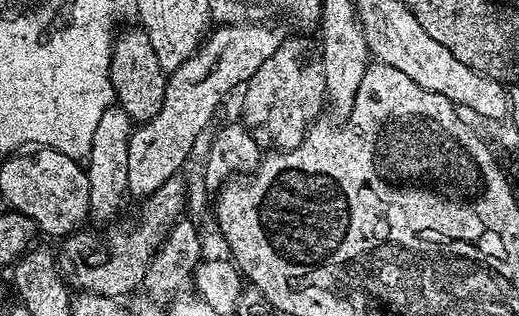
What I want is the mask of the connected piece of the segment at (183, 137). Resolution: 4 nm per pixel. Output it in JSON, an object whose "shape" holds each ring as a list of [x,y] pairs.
{"shape":[[[245,21],[234,26],[215,26],[202,40],[200,48],[193,56],[185,61],[177,70],[169,72],[164,93],[164,105],[156,117],[141,124],[131,134],[128,147],[128,192],[131,196],[147,197],[159,191],[168,181],[168,177],[179,174],[187,166],[192,149],[198,139],[203,138],[206,126],[214,119],[218,106],[233,93],[241,88],[276,53],[281,45],[284,32],[278,27],[269,27],[261,21]]]}

